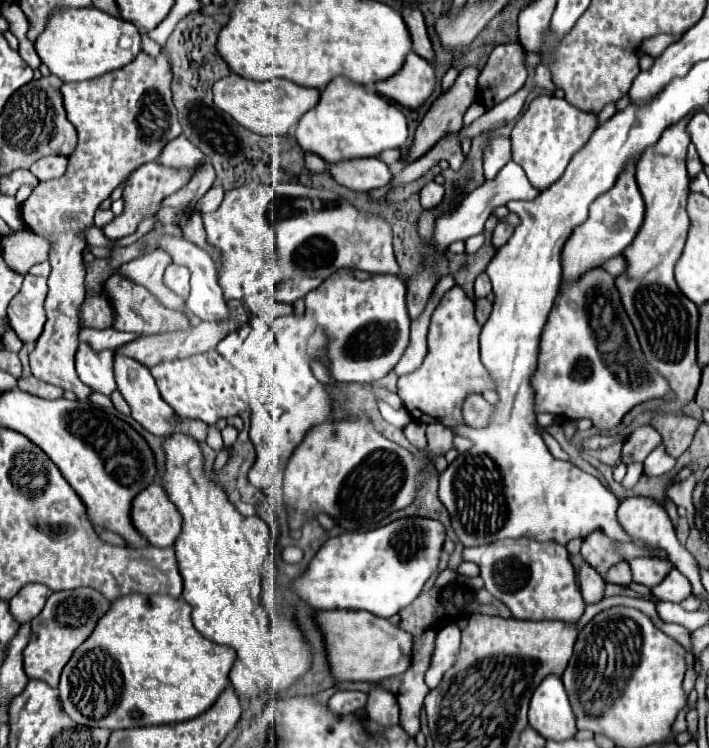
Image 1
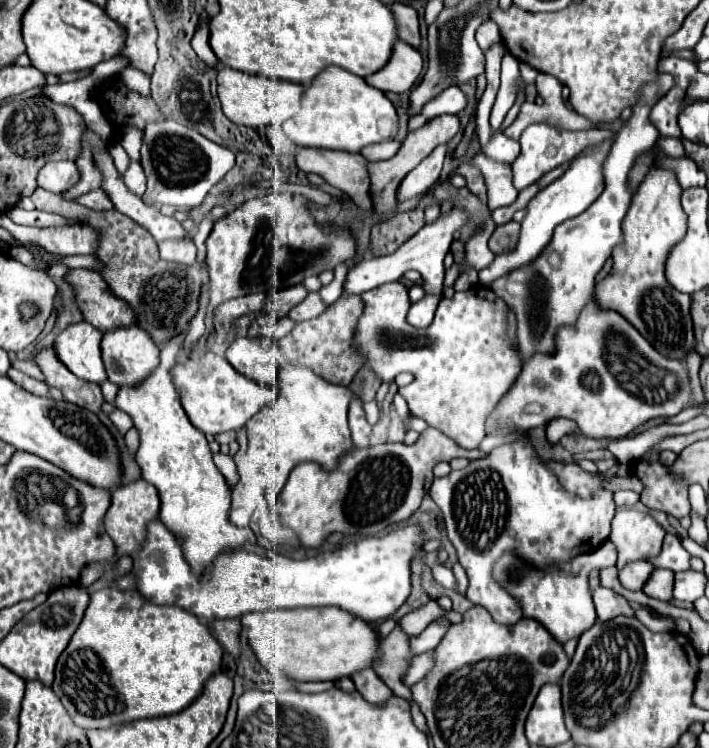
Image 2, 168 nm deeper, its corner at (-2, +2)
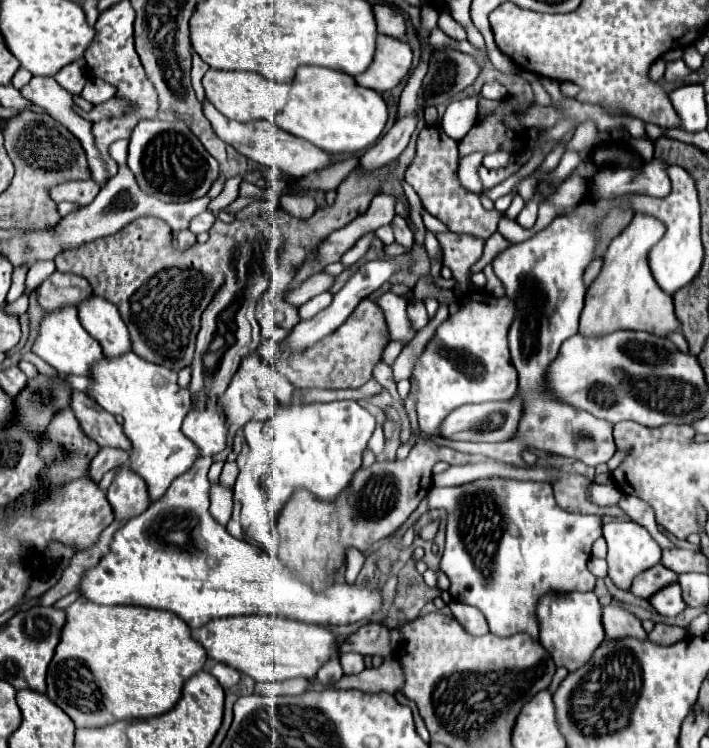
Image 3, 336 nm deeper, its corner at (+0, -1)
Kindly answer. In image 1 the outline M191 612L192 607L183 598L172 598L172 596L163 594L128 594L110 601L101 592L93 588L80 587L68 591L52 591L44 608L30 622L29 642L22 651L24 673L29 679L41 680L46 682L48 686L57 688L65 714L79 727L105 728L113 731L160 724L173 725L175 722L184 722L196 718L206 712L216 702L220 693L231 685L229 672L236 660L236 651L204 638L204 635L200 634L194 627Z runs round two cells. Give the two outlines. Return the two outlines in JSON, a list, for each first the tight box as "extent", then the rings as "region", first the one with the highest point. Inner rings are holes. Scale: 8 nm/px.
[{"extent":[22,587,110,688],"region":[[[80,587],[74,590],[53,592],[41,612],[31,620],[29,642],[22,651],[24,673],[29,679],[46,682],[57,688],[64,666],[74,650],[88,638],[96,622],[110,607],[110,600],[93,588]]]},{"extent":[57,594,236,731],"region":[[[128,594],[110,601],[110,607],[108,607],[104,616],[98,619],[88,638],[74,650],[68,663],[62,669],[57,689],[59,690],[59,698],[65,714],[79,727],[105,728],[113,731],[116,729],[148,727],[160,724],[173,725],[175,722],[184,722],[206,712],[216,702],[220,693],[231,685],[229,672],[236,660],[236,651],[233,648],[216,644],[204,638],[204,635],[200,634],[196,627],[194,627],[191,612],[192,607],[183,598],[172,598],[172,596],[163,594]]]}]

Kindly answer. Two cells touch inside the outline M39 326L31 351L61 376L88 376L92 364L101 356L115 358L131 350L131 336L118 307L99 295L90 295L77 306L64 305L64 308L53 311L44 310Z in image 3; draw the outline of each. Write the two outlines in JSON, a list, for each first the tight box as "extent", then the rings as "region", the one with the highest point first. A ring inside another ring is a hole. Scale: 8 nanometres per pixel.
[{"extent":[76,295,131,357],"region":[[[90,295],[76,306],[82,327],[97,339],[103,356],[118,357],[131,350],[131,336],[118,307],[99,295]]]},{"extent":[31,305,103,376],"region":[[[64,305],[64,308],[53,311],[44,310],[44,317],[42,317],[39,326],[38,336],[32,345],[31,351],[56,369],[61,376],[88,376],[92,364],[99,361],[103,356],[100,343],[82,327],[74,305]]]}]

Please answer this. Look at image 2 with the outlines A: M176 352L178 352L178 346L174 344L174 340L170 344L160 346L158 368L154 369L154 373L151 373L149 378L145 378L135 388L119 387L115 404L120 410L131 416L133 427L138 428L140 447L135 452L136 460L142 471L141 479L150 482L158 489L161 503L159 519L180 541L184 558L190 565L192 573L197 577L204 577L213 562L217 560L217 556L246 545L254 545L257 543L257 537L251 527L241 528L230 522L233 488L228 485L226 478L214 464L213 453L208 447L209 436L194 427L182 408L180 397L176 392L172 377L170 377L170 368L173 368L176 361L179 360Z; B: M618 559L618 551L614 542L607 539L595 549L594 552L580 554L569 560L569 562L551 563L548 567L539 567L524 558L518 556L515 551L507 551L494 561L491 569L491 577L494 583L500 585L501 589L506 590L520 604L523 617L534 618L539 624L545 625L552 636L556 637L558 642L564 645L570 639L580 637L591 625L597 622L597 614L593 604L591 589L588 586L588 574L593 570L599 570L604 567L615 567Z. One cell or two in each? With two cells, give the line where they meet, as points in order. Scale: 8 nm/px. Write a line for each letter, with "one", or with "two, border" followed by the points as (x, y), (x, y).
A: one
B: one

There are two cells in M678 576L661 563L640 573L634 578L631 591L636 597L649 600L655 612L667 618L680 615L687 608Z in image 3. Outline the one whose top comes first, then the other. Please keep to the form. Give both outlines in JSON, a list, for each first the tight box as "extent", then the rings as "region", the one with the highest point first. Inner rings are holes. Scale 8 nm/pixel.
[{"extent":[629,563,678,600],"region":[[[657,563],[654,567],[637,575],[629,591],[636,597],[650,600],[650,597],[655,595],[660,589],[664,589],[671,583],[678,582],[678,576],[671,569],[667,569],[661,563]]]},{"extent":[649,582,687,618],"region":[[[678,582],[671,583],[664,589],[660,589],[660,591],[650,597],[649,603],[652,604],[655,612],[667,618],[676,617],[687,608],[687,603],[684,602]]]}]

